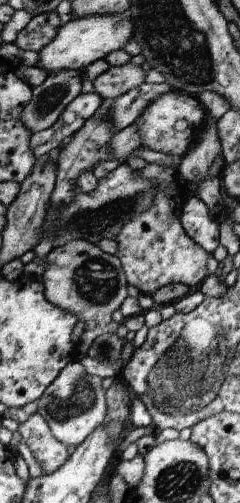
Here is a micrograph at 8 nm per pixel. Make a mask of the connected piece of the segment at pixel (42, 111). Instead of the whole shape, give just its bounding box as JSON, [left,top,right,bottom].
[25,58,109,134]

